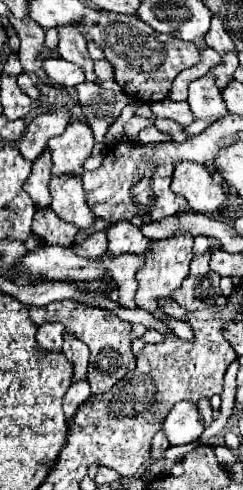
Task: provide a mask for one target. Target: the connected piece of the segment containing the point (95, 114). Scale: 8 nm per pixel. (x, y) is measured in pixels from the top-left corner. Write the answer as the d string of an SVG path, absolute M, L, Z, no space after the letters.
M82 81L76 87L76 93L82 113L94 129L94 141L104 143L108 127L116 121L116 117L120 117L122 109L132 103L132 97L128 97L126 93L114 95L110 89L102 89L90 81Z

